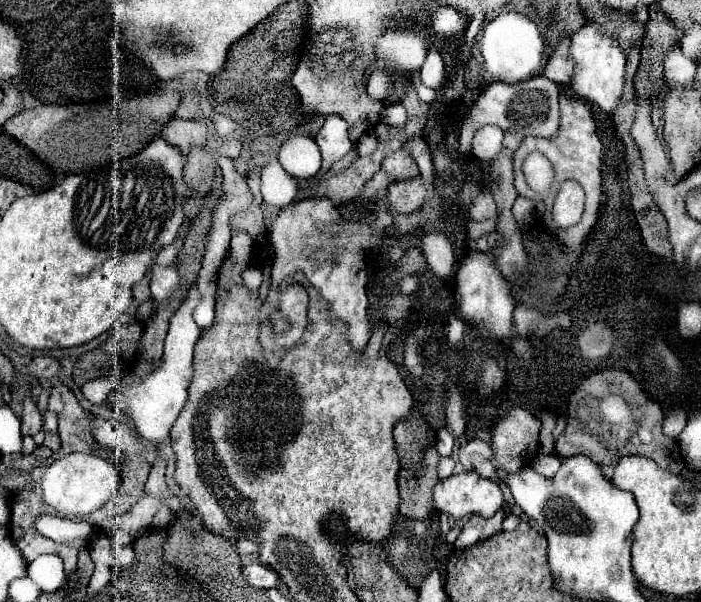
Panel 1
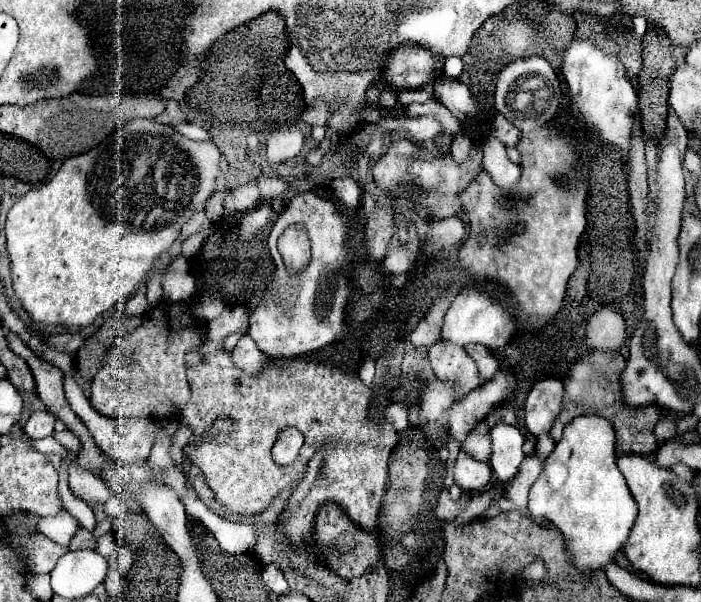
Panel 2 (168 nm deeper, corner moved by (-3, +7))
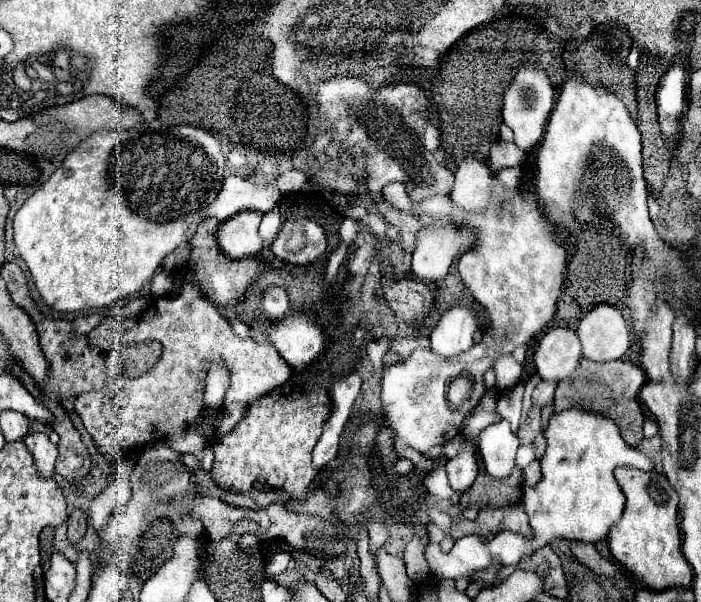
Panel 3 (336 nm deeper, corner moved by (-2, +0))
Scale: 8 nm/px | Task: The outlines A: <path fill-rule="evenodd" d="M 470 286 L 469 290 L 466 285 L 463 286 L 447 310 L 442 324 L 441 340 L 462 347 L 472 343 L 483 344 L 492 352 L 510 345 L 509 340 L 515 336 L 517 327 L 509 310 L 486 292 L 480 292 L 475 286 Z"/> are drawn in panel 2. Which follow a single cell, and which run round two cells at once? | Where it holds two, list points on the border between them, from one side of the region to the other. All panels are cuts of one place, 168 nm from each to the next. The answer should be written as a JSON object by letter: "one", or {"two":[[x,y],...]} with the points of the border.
{"A":"one"}

